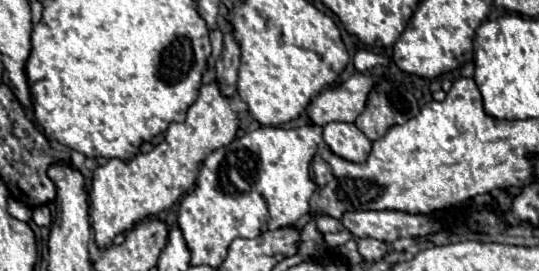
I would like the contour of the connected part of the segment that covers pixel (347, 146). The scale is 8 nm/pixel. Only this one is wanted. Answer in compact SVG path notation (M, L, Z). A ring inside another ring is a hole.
M329 122L323 126L323 140L337 156L351 162L365 162L371 152L369 138L347 122Z

